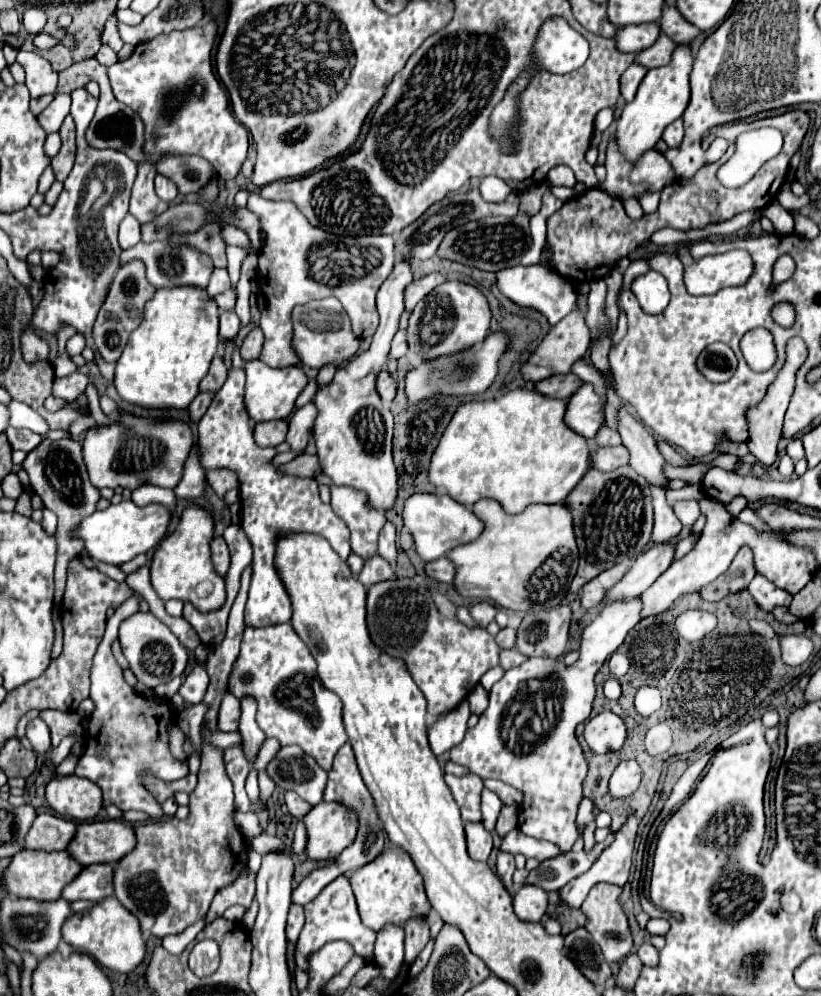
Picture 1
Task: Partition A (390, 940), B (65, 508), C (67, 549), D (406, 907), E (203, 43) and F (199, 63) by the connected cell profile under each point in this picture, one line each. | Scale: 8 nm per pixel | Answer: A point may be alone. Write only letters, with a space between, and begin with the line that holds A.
A
B C
D
E F

